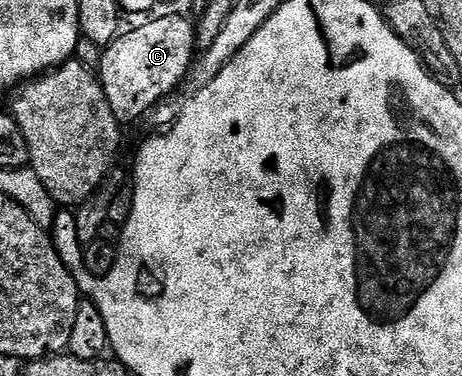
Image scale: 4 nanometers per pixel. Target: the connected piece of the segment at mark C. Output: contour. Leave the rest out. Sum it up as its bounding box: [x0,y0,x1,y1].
[100,16,196,122]

